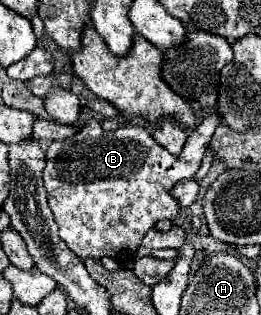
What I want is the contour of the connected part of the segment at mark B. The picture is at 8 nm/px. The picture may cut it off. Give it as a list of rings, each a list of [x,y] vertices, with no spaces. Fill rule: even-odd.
[[[219,114],[203,118],[179,156],[163,150],[143,126],[121,126],[105,132],[97,120],[89,120],[71,140],[53,142],[45,152],[43,182],[61,238],[71,252],[79,258],[109,256],[117,262],[133,258],[143,236],[159,220],[173,220],[179,214],[181,206],[171,190],[177,182],[197,174],[217,126]]]

